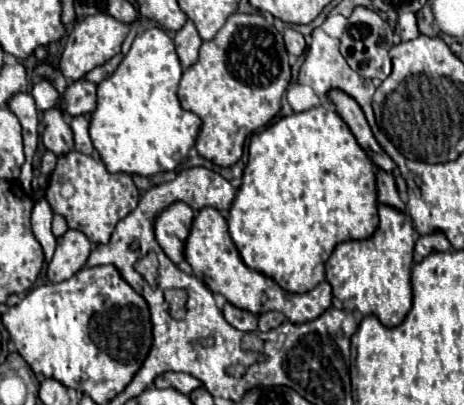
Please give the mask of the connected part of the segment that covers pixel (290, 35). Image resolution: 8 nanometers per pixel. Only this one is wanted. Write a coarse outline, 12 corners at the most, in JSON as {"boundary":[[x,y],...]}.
{"boundary":[[285,28],[285,48],[293,56],[303,54],[305,38]]}

